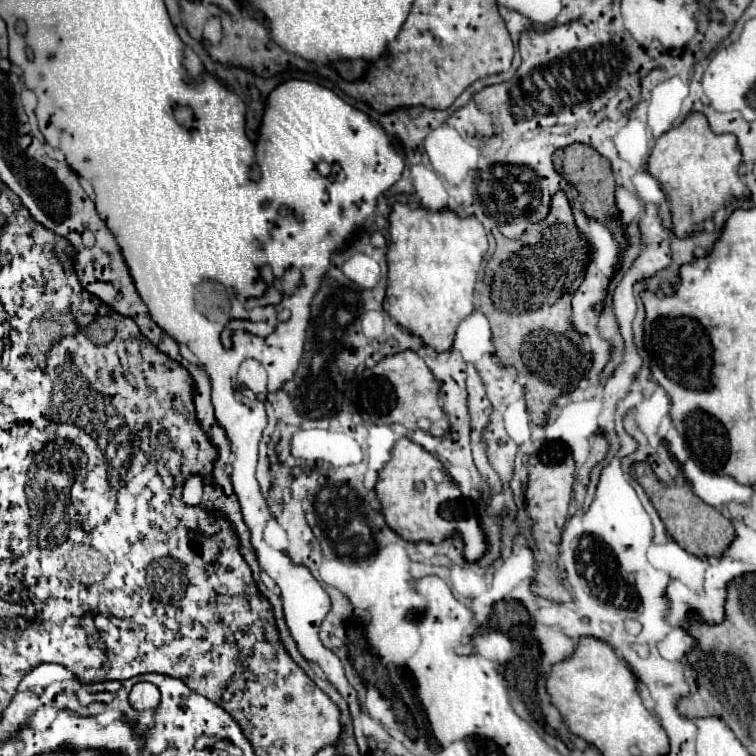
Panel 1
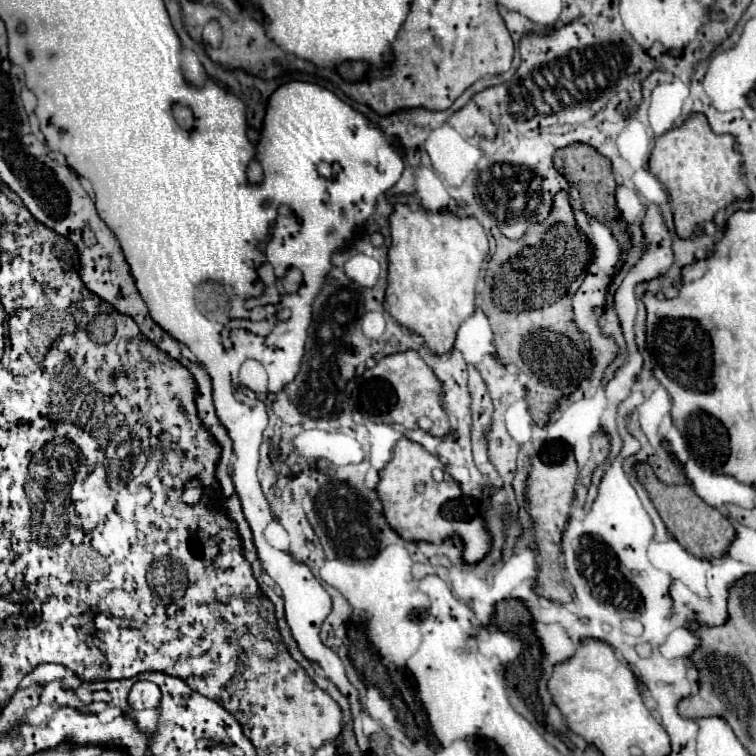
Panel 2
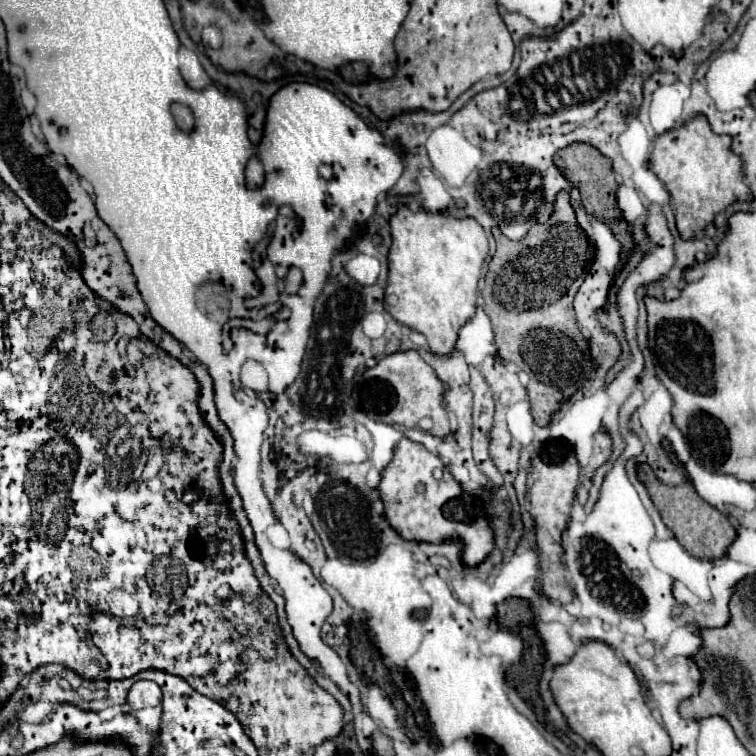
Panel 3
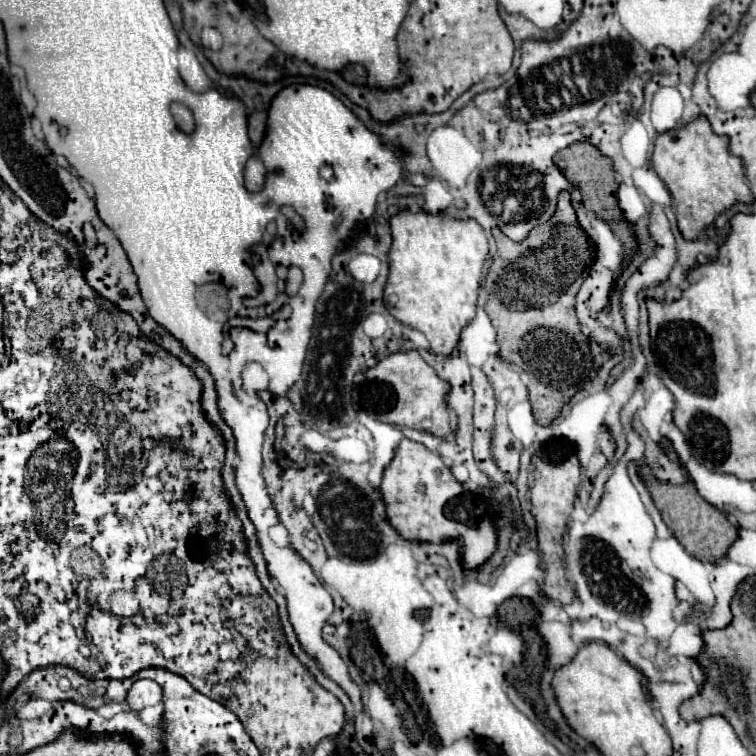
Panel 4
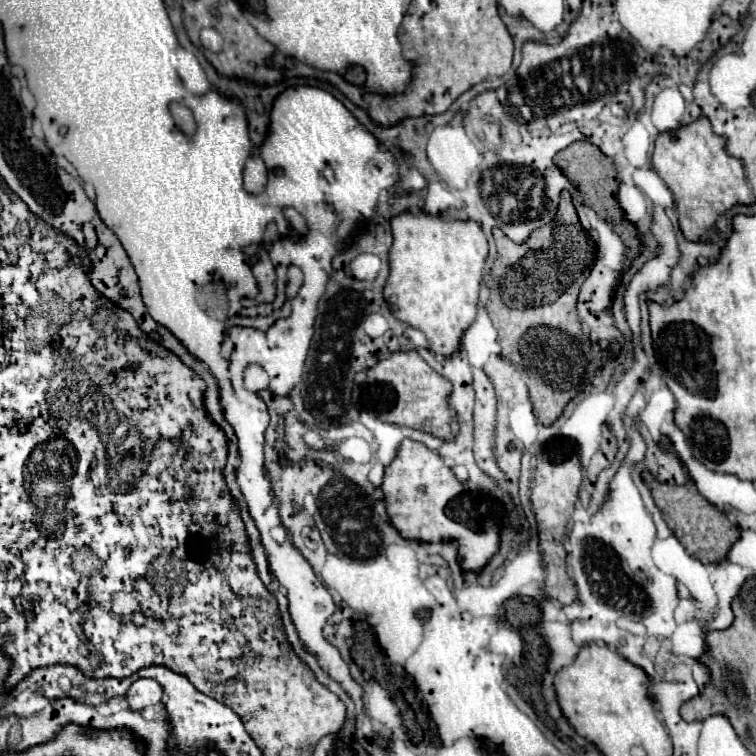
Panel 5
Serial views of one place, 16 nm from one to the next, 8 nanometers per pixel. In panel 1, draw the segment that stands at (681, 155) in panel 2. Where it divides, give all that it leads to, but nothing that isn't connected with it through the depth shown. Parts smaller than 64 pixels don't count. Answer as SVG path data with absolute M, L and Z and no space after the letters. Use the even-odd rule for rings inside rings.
M690 112L680 126L670 128L656 140L648 158L648 172L662 184L662 190L668 196L672 232L678 238L688 236L696 222L712 218L712 214L732 198L748 196L748 188L738 176L740 156L736 136L714 134L706 116L700 112Z

